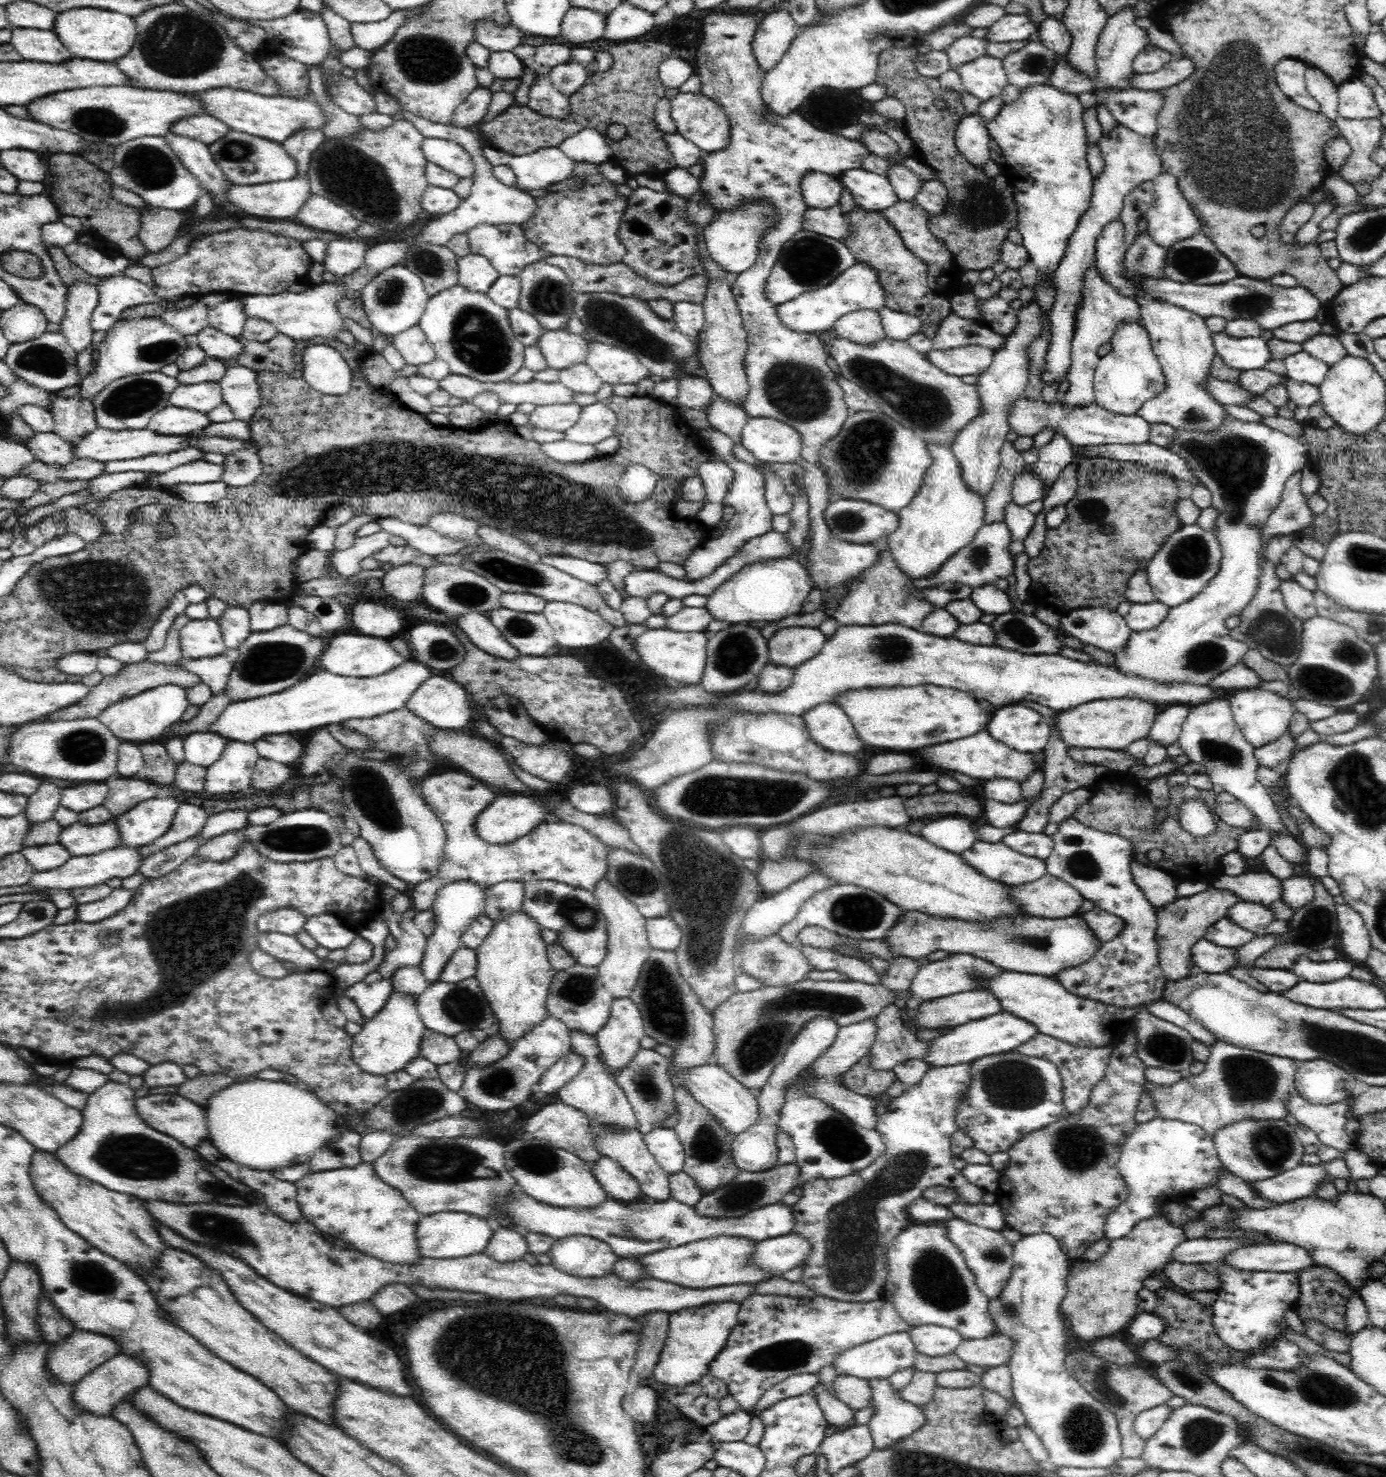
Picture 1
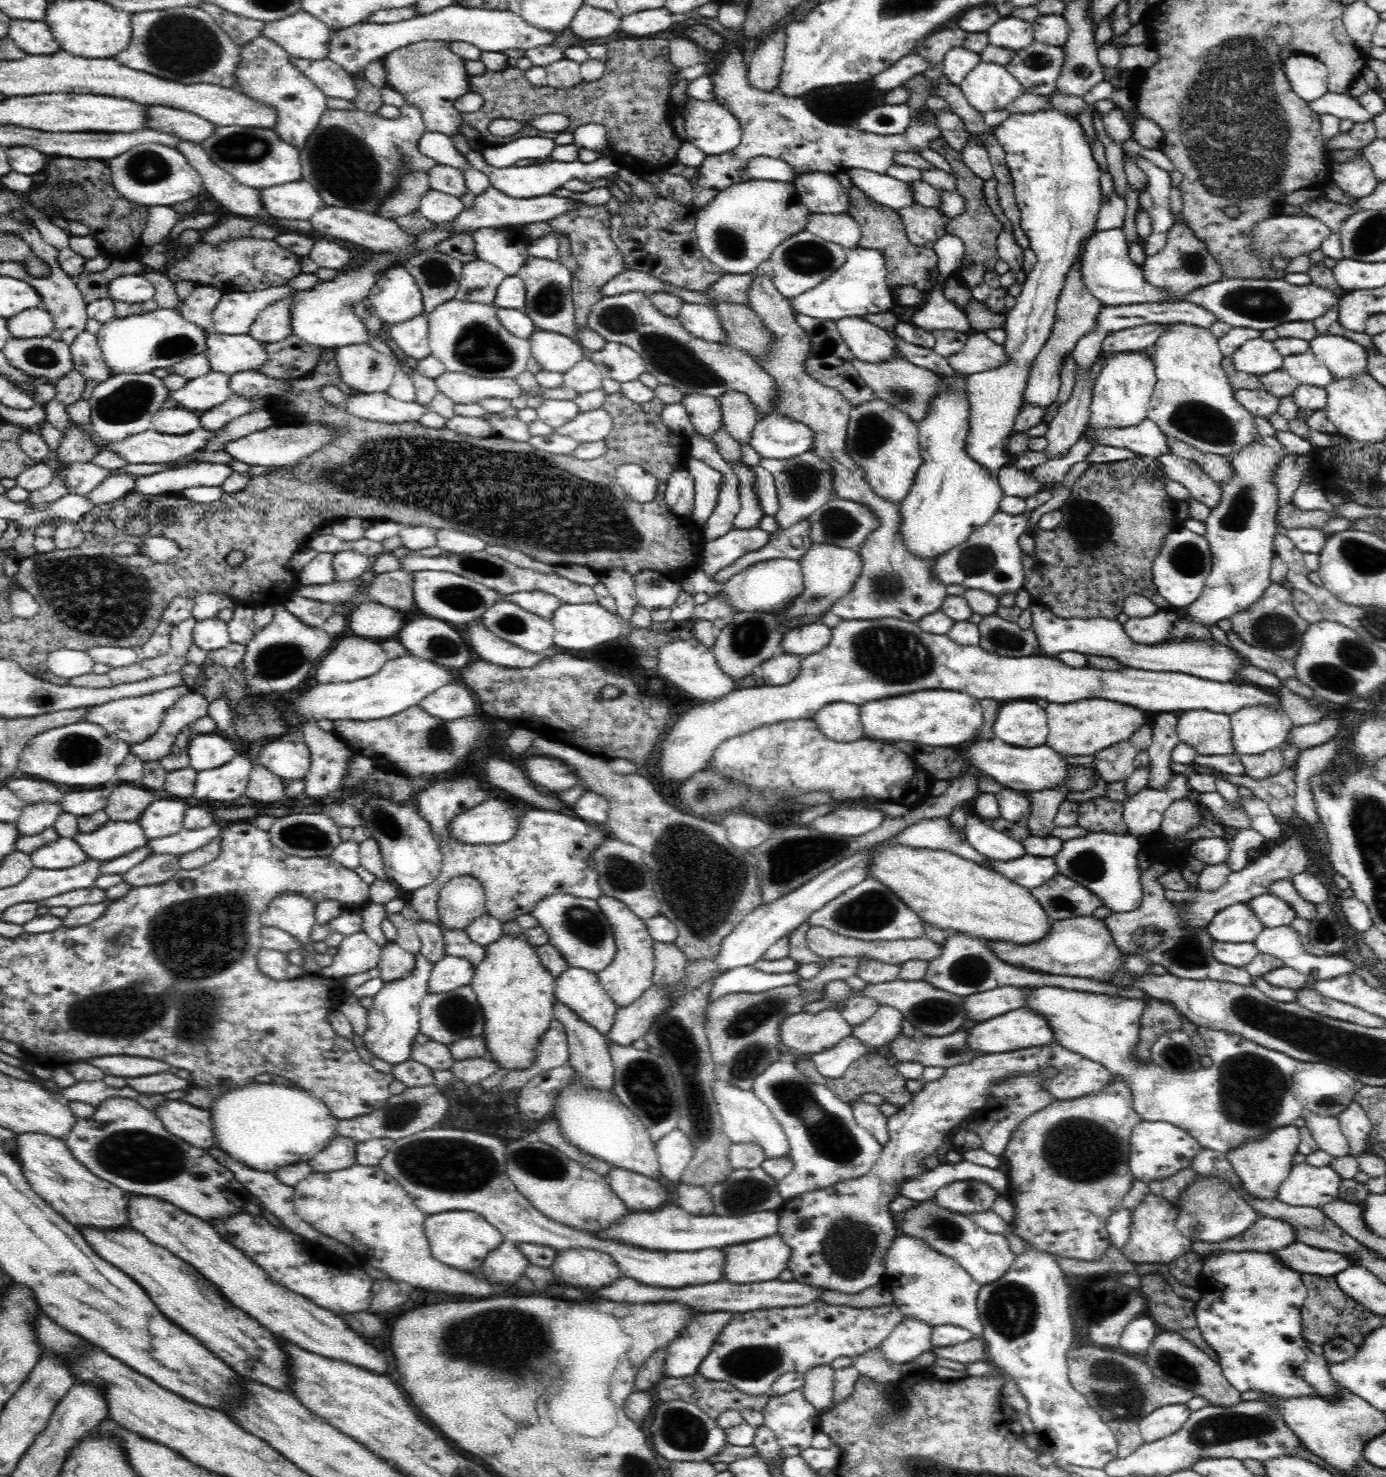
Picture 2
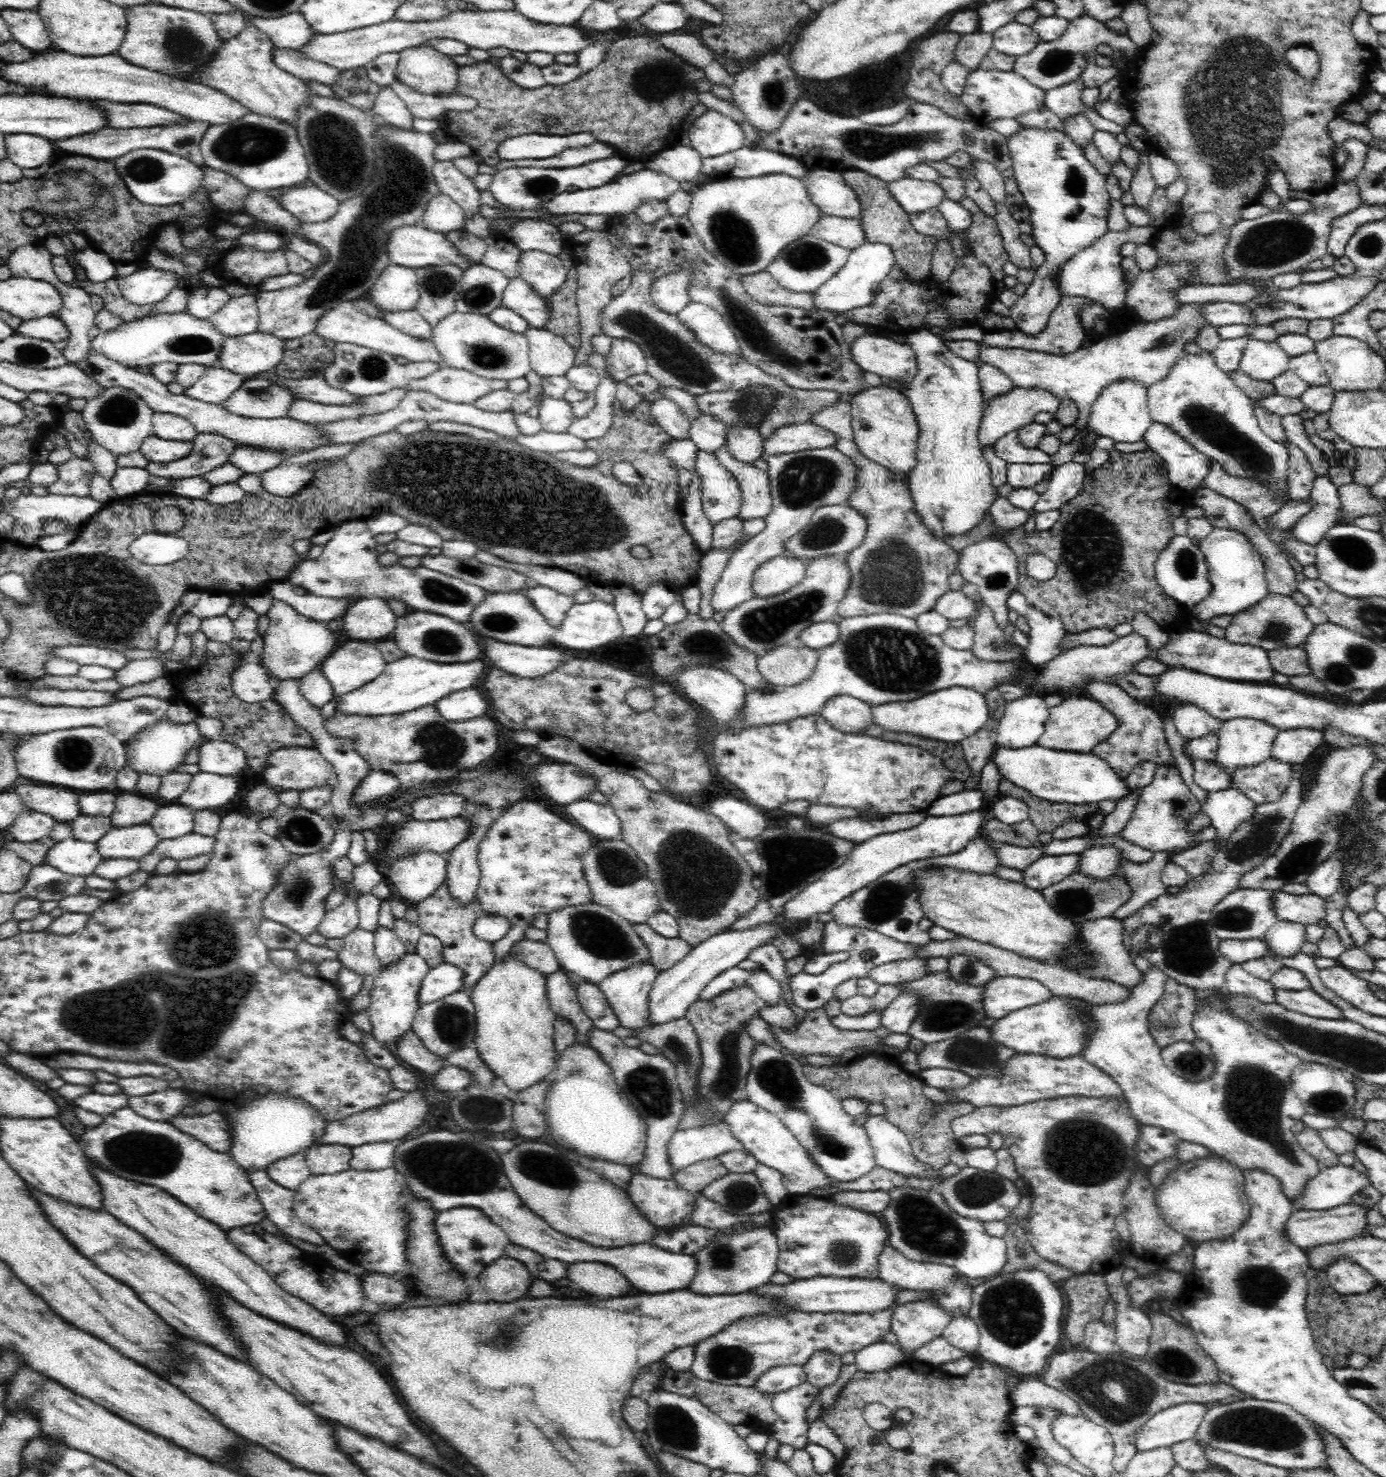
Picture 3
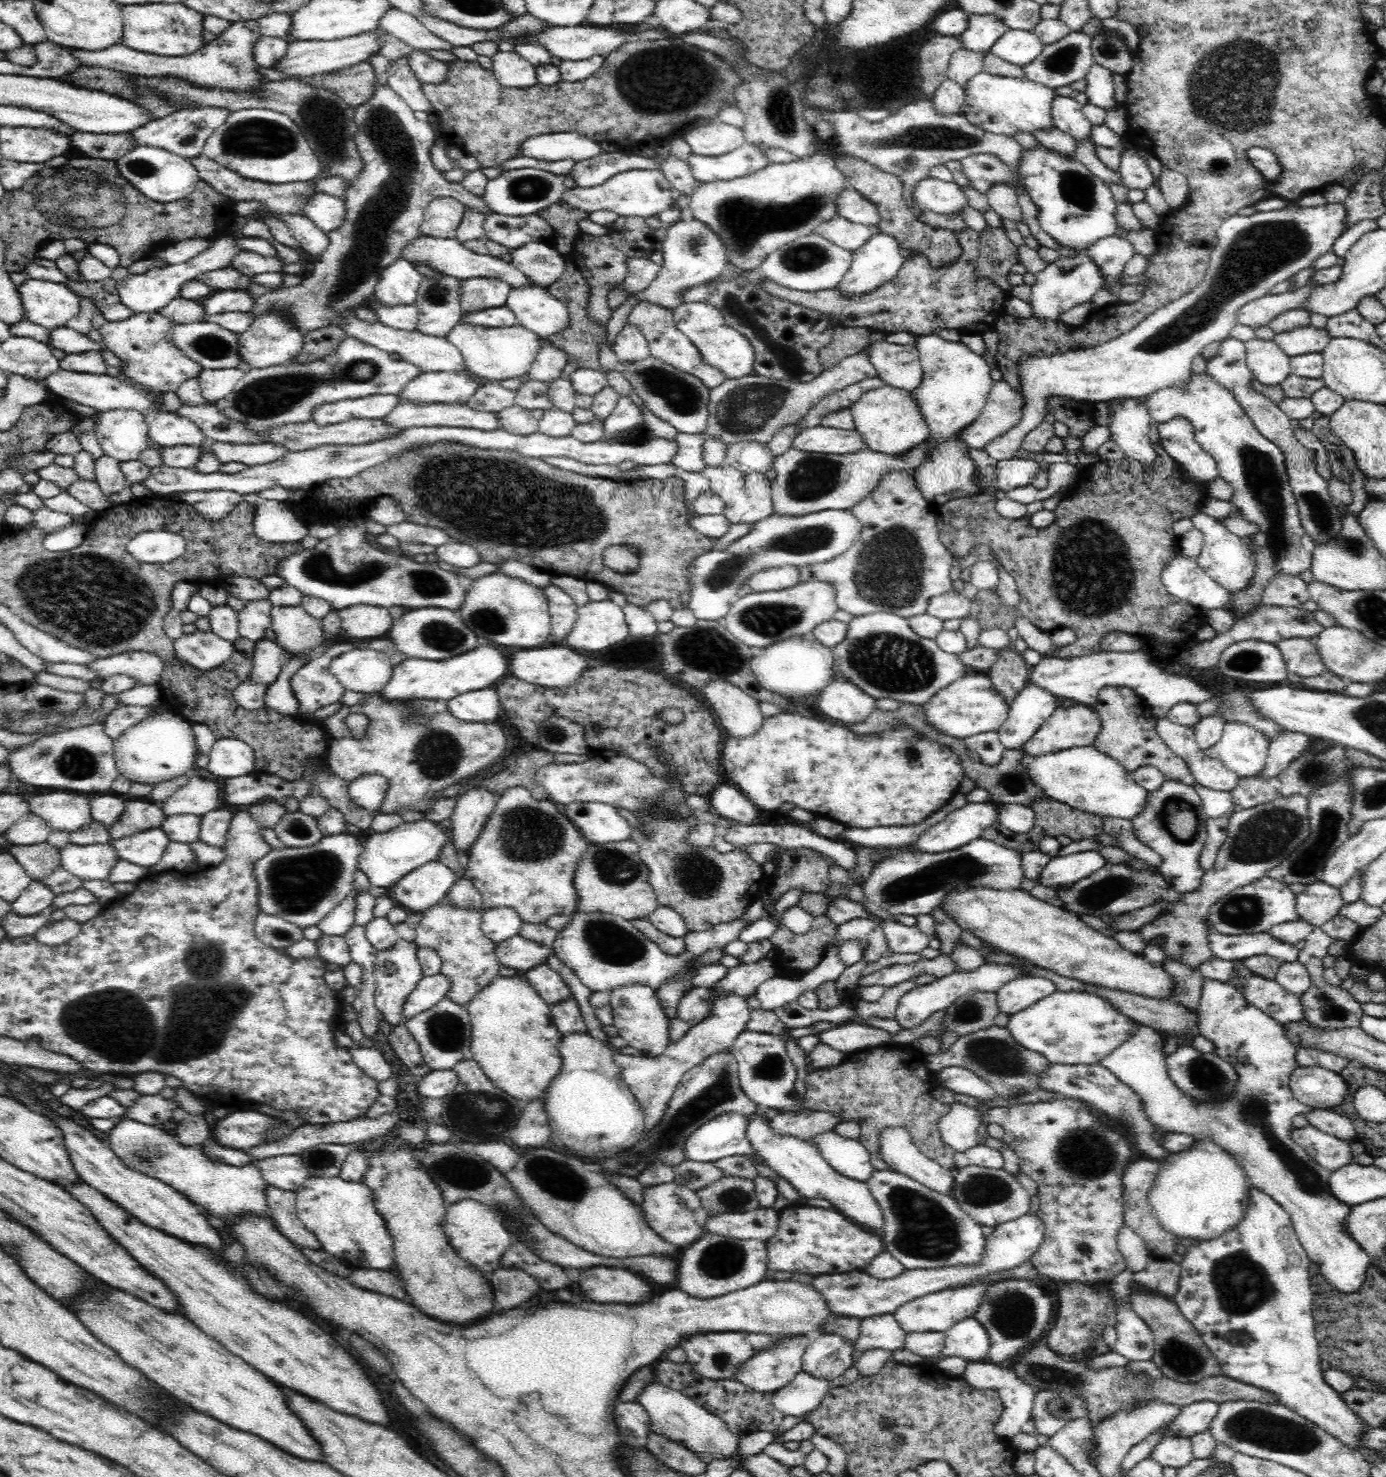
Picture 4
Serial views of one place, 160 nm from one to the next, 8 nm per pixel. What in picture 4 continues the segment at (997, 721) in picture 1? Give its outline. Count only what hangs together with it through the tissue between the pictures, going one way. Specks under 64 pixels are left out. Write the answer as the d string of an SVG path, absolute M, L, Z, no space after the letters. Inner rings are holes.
M1028 679L1026 687L1022 689L1009 704L1009 715L1005 723L997 730L999 739L1005 749L1020 749L1038 727L1050 718L1050 715L1060 706L1058 696L1054 696L1044 688Z

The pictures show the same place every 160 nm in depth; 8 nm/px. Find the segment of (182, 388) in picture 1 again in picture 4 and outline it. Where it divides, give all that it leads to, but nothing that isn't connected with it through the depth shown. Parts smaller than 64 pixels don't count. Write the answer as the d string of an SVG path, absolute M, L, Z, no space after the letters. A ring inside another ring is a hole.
M244 368L202 369L197 376L202 396L211 404L234 390L245 374Z

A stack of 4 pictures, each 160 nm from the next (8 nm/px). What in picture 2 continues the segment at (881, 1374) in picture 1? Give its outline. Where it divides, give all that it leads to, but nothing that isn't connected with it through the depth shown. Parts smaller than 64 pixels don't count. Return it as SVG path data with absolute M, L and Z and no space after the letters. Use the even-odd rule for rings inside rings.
M903 1316L888 1338L879 1344L883 1357L890 1362L904 1364L930 1351L933 1328L913 1316Z

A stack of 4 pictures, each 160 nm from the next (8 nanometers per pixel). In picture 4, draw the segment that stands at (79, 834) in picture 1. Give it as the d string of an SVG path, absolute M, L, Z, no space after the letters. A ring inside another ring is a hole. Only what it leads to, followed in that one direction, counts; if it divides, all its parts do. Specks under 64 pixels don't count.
M151 828L128 838L110 839L109 843L122 860L149 868L158 864L170 841L161 828Z

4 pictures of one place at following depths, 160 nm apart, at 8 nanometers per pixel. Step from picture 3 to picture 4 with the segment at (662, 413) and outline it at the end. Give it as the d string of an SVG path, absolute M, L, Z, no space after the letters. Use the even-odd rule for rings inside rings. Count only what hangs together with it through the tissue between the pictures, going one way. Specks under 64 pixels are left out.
M678 433L675 437L678 450L671 463L682 470L700 472L706 463L703 459L703 435Z

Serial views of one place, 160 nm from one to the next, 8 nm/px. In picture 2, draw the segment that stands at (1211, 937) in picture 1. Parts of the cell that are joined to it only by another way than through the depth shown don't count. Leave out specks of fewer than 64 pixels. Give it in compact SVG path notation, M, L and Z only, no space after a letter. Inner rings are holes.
M1248 900L1218 910L1206 927L1214 940L1236 944L1254 942L1265 929L1257 914L1250 910Z

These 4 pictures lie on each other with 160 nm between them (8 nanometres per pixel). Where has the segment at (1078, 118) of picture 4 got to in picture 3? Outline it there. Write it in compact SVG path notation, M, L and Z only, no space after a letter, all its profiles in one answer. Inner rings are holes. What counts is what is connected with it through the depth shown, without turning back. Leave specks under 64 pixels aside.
M1078 79L1072 84L1064 84L1064 86L1046 91L1045 108L1063 122L1078 116L1086 109L1081 100L1084 88L1086 87Z

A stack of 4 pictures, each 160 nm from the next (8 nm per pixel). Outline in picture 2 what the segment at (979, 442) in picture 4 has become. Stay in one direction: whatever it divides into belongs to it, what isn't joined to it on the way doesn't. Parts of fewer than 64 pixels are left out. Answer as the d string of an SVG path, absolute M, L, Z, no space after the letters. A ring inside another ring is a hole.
M1076 257L1071 269L1066 275L1064 288L1061 290L1057 302L1057 311L1053 324L1052 334L1041 348L1036 360L1031 366L1029 376L1022 394L1022 404L1018 408L1018 412L1022 407L1034 405L1044 409L1054 404L1059 395L1061 386L1060 366L1064 362L1064 356L1078 343L1078 340L1086 334L1090 334L1095 329L1097 316L1101 309L1101 302L1092 296L1092 293L1084 287L1082 283L1082 275L1080 275L1080 257Z

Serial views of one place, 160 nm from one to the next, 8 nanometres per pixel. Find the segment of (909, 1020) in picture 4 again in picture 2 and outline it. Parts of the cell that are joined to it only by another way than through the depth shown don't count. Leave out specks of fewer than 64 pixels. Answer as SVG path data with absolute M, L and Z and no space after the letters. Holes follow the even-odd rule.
M880 1005L872 1018L853 1027L852 1036L856 1036L870 1047L882 1047L902 1034L903 1019L902 1013L895 1008Z

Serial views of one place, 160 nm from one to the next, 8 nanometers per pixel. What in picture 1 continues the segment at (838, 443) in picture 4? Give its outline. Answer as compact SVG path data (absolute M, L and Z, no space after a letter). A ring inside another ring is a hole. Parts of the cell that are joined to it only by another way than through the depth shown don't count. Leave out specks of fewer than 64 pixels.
M749 417L741 432L741 444L762 463L797 462L801 434L775 418Z

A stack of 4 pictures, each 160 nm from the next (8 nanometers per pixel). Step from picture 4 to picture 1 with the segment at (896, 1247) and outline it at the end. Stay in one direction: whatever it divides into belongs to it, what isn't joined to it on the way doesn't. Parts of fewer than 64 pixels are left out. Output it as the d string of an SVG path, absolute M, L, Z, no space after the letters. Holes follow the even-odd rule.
M951 1216L948 1220L940 1221L938 1225L942 1225L946 1229L946 1237L962 1253L966 1267L974 1275L978 1289L989 1300L997 1298L1001 1294L1002 1288L1005 1288L1008 1278L1010 1278L1013 1267L1013 1244L1008 1242L1005 1236L1002 1236L1001 1231L982 1228L954 1216Z

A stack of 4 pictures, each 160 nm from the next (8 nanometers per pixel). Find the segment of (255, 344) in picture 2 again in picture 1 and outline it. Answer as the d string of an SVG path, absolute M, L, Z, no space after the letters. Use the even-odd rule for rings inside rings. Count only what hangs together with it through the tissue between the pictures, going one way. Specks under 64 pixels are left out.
M210 325L204 327L202 332L192 339L207 354L207 357L224 361L226 366L233 364L245 349L238 338L227 336Z

